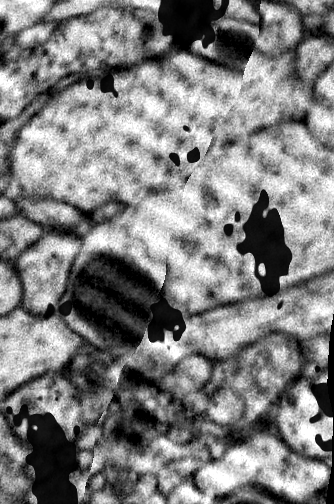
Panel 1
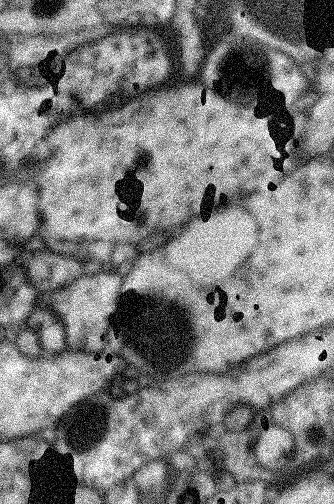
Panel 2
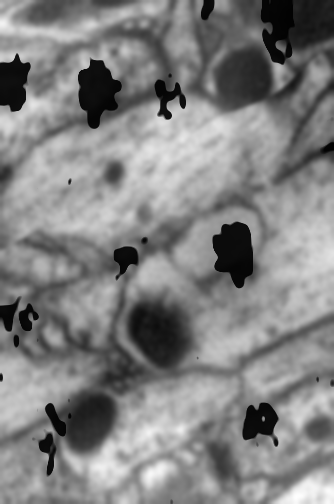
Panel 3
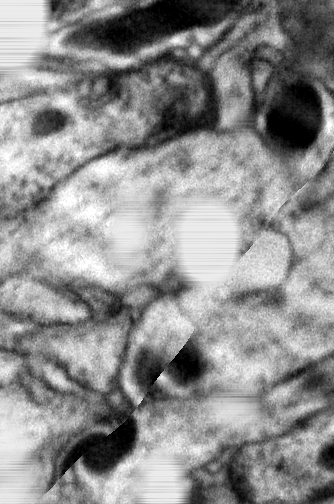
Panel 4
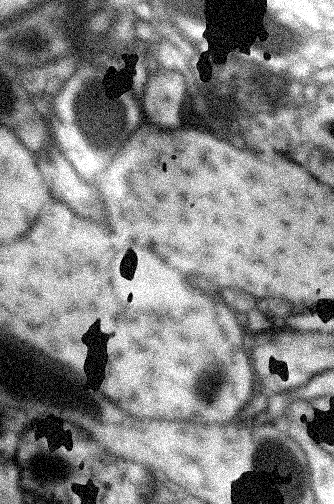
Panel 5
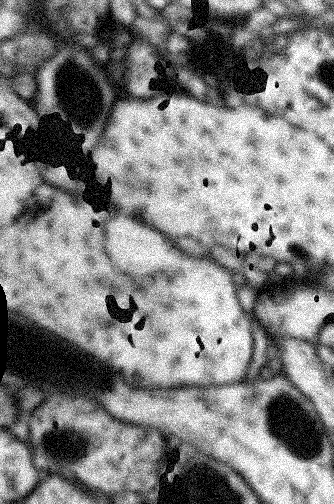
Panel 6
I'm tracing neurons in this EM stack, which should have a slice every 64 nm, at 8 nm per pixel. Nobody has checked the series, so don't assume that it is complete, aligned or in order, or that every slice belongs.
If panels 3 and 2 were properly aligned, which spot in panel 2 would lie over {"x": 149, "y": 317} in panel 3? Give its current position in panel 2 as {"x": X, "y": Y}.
{"x": 146, "y": 322}

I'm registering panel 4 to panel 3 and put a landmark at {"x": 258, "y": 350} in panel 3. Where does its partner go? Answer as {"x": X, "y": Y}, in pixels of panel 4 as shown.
{"x": 280, "y": 374}

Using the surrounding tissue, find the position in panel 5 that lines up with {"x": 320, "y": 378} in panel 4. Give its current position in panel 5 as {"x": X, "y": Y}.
{"x": 72, "y": 390}

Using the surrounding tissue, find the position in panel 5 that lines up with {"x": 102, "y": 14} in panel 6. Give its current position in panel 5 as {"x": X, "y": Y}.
{"x": 133, "y": 46}

